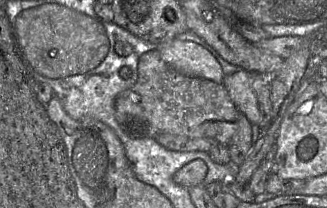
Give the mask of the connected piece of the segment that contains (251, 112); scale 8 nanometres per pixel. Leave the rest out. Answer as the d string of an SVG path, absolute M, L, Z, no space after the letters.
M239 69L232 74L224 75L222 85L237 110L244 114L251 124L259 126L261 114L257 95L253 88L255 74L257 73Z

